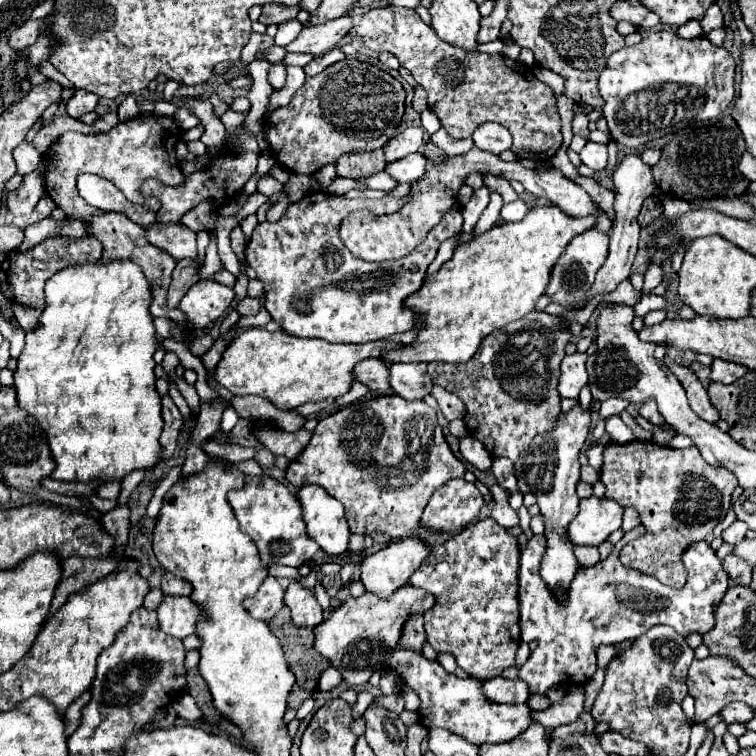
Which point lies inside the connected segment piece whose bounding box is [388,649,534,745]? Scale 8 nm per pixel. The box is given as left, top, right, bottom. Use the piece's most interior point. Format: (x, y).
(455, 704)

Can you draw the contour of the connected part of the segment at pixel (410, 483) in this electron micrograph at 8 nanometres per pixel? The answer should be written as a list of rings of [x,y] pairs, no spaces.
[[[382,395],[322,417],[306,449],[288,465],[286,479],[294,487],[300,487],[302,483],[316,483],[324,487],[346,507],[352,533],[368,535],[374,529],[380,529],[392,539],[398,539],[416,535],[420,515],[432,493],[444,485],[444,481],[462,477],[464,473],[466,467],[454,457],[450,445],[446,443],[432,407],[424,401],[404,401],[396,395]]]

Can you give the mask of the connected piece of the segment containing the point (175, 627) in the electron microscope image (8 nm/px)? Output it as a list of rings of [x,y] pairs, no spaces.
[[[164,595],[158,613],[158,625],[164,633],[184,639],[186,635],[192,635],[194,621],[200,619],[200,607],[190,601],[190,597],[180,595]]]

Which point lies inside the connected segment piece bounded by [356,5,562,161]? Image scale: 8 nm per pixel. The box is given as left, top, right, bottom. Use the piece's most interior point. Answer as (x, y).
(465, 90)

